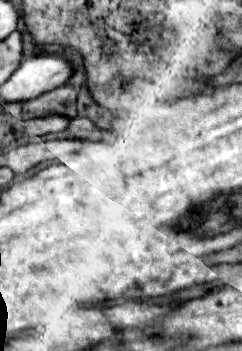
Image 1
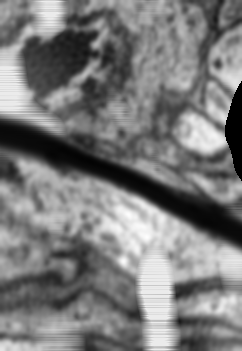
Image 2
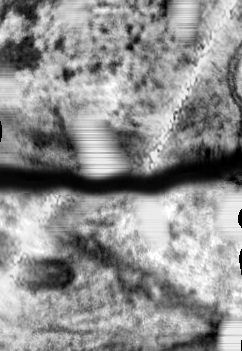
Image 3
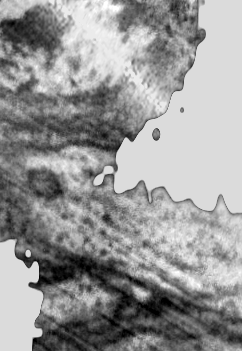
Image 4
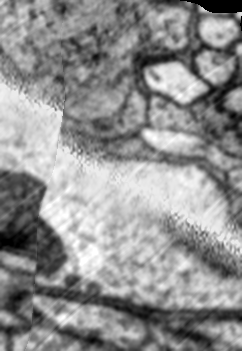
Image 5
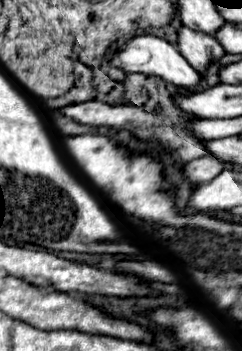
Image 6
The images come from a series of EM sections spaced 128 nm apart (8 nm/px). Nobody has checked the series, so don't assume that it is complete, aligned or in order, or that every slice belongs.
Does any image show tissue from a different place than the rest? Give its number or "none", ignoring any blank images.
none

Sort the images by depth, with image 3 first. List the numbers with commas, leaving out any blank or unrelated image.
3, 4, 2, 1, 5, 6

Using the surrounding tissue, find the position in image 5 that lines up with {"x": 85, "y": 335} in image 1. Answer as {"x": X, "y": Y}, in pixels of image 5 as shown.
{"x": 161, "y": 345}

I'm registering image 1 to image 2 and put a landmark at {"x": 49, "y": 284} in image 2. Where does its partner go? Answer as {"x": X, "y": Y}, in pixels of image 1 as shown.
{"x": 220, "y": 309}

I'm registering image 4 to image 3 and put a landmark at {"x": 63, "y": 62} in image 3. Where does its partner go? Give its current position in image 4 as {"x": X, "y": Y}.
{"x": 36, "y": 46}

